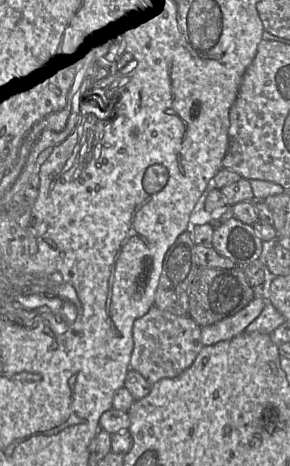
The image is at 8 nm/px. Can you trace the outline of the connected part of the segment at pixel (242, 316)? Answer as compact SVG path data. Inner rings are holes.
M256 291L256 296L236 314L217 321L214 324L201 327L201 342L204 346L234 338L244 332L246 327L258 317L267 300L262 292Z

